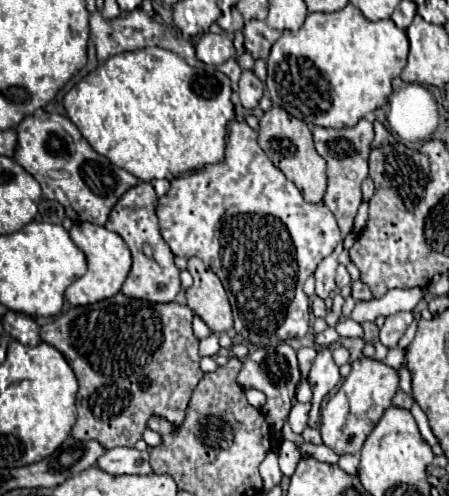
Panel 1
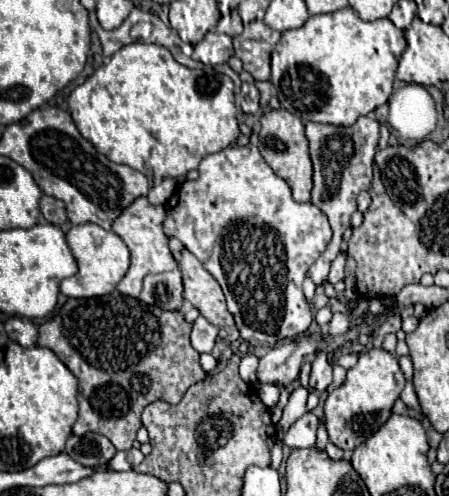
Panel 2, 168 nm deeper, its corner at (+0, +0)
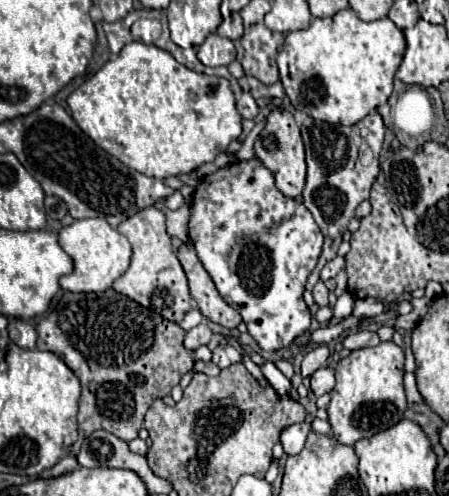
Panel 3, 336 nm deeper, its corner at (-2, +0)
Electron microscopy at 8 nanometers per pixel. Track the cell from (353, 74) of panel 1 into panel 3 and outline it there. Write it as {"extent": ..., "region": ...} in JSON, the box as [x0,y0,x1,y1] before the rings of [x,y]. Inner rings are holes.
{"extent":[278,8,404,126],"region":[[[346,8],[328,18],[314,18],[306,30],[296,30],[286,36],[282,48],[278,50],[280,82],[284,84],[286,96],[296,110],[306,112],[314,120],[352,126],[388,102],[392,94],[392,80],[398,64],[402,62],[404,50],[404,32],[400,28],[394,28],[394,24],[390,24],[390,18],[364,22],[350,8]]]}

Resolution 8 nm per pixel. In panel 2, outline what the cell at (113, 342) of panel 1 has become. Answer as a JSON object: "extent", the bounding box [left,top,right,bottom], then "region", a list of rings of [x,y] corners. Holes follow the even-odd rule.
{"extent":[38,290,206,450],"region":[[[118,290],[100,298],[68,298],[66,304],[38,328],[38,346],[50,348],[78,378],[80,412],[74,434],[98,432],[108,436],[118,450],[130,450],[140,426],[140,414],[152,400],[160,398],[178,404],[192,384],[206,378],[206,372],[198,362],[200,354],[190,344],[190,330],[192,326],[180,312],[164,312],[158,306],[148,306]]]}

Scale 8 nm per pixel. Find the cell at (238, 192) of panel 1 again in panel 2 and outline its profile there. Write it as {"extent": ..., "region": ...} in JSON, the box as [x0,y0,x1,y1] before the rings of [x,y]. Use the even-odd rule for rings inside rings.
{"extent":[164,144,332,346],"region":[[[248,144],[244,148],[238,148],[238,146],[230,146],[226,150],[220,150],[212,156],[206,156],[200,166],[198,166],[198,172],[200,176],[196,180],[186,180],[184,184],[180,184],[176,188],[176,192],[172,194],[172,198],[168,200],[166,204],[166,222],[164,222],[164,232],[166,236],[176,236],[202,264],[204,268],[218,280],[224,296],[226,296],[226,304],[228,304],[228,310],[232,312],[234,320],[236,320],[236,326],[240,330],[240,336],[246,340],[246,342],[254,342],[254,344],[260,344],[260,346],[276,346],[280,340],[284,338],[296,338],[300,334],[304,334],[312,322],[312,310],[302,294],[302,282],[306,278],[306,272],[308,268],[314,264],[314,260],[324,252],[324,248],[328,246],[328,240],[332,238],[332,230],[330,230],[330,224],[328,224],[328,218],[310,202],[296,202],[292,200],[292,192],[288,188],[288,184],[276,176],[272,172],[272,168],[266,164],[266,160],[260,156],[258,148]]]}

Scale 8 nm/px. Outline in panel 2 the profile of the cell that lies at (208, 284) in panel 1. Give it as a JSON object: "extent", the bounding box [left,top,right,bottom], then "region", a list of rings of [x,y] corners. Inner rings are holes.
{"extent":[180,248,234,328],"region":[[[186,248],[182,250],[180,270],[184,278],[184,298],[200,310],[200,314],[218,328],[232,328],[234,318],[226,308],[226,300],[220,284],[214,276],[200,264],[200,260],[190,254]]]}

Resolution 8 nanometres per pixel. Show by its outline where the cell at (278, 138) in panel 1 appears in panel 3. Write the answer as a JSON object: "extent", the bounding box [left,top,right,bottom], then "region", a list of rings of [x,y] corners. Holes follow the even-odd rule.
{"extent":[254,108,306,198],"region":[[[272,108],[272,112],[266,118],[266,126],[260,132],[254,148],[256,148],[256,158],[262,160],[262,164],[272,170],[278,190],[288,198],[300,198],[302,188],[306,184],[306,160],[304,160],[304,144],[300,136],[300,126],[296,124],[294,116],[286,110]]]}

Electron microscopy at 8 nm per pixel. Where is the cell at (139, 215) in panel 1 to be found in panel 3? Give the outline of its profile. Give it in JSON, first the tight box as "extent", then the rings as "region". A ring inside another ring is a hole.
{"extent":[112,208,192,322],"region":[[[144,208],[142,212],[136,212],[118,226],[118,232],[126,236],[128,242],[132,244],[132,262],[130,268],[114,282],[112,288],[172,322],[182,322],[184,314],[192,308],[192,304],[190,304],[186,274],[176,254],[172,252],[170,236],[166,234],[164,220],[166,220],[164,212],[156,208]]]}

